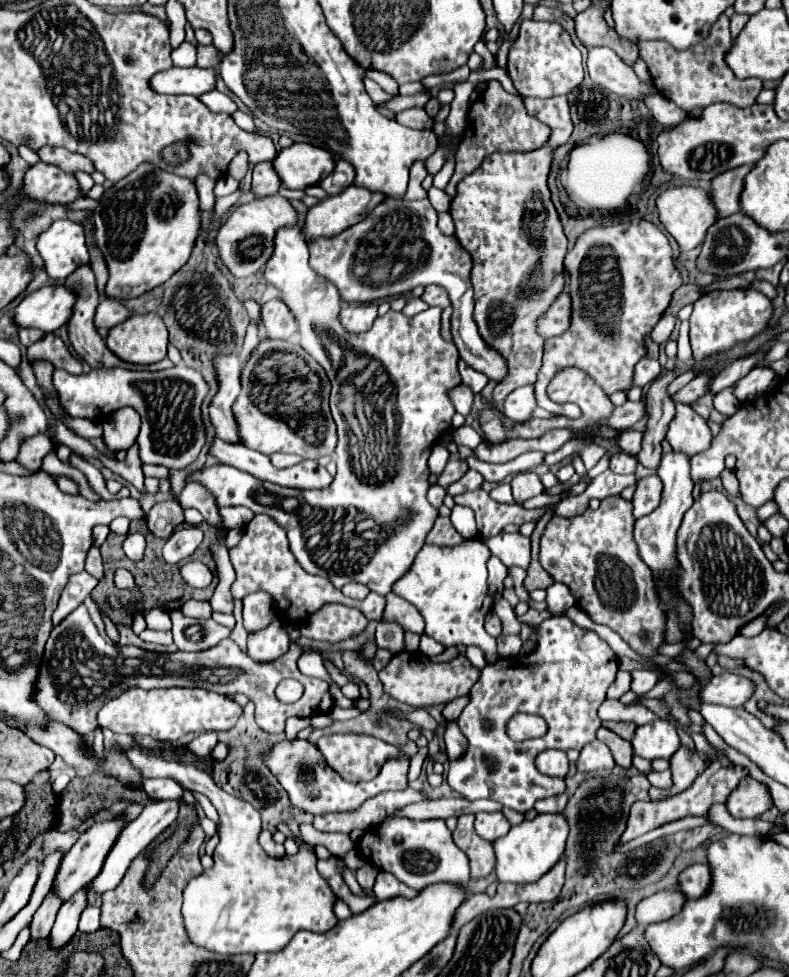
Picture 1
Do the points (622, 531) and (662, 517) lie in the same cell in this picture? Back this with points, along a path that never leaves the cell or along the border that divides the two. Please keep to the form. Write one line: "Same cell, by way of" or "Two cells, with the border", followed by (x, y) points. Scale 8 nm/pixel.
Two cells, with the border (636, 519), (634, 539), (638, 546), (638, 555), (651, 569), (656, 585), (659, 587)

